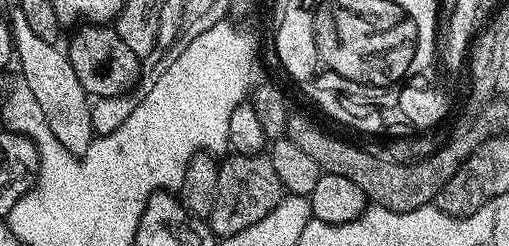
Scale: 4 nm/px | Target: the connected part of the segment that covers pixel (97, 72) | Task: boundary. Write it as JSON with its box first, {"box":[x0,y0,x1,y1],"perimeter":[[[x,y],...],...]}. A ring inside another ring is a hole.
{"box":[68,21,140,99],"perimeter":[[[86,21],[78,29],[79,31],[70,39],[68,54],[72,69],[76,69],[76,77],[80,77],[80,85],[86,90],[87,96],[103,99],[133,92],[135,90],[133,87],[136,87],[140,79],[140,56],[132,53],[132,49],[128,49],[128,45],[124,45],[124,41],[120,41],[118,32],[114,30],[113,26]]]}

